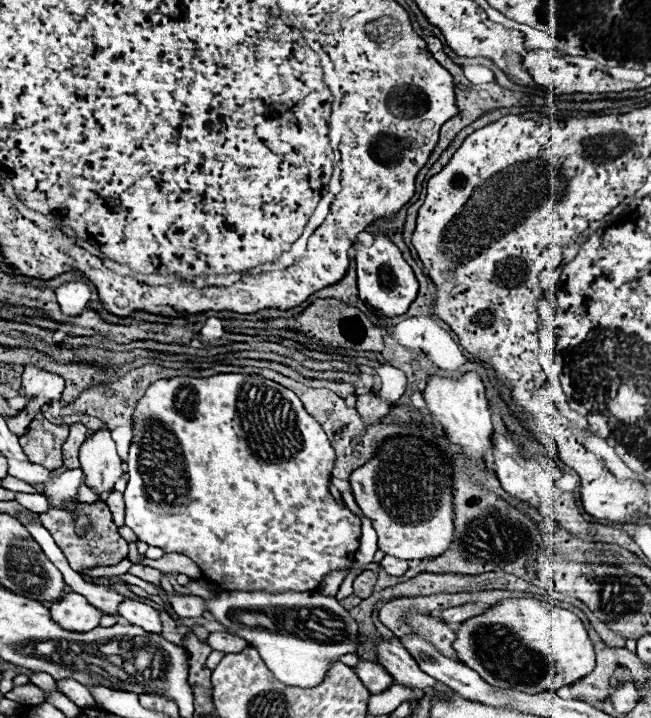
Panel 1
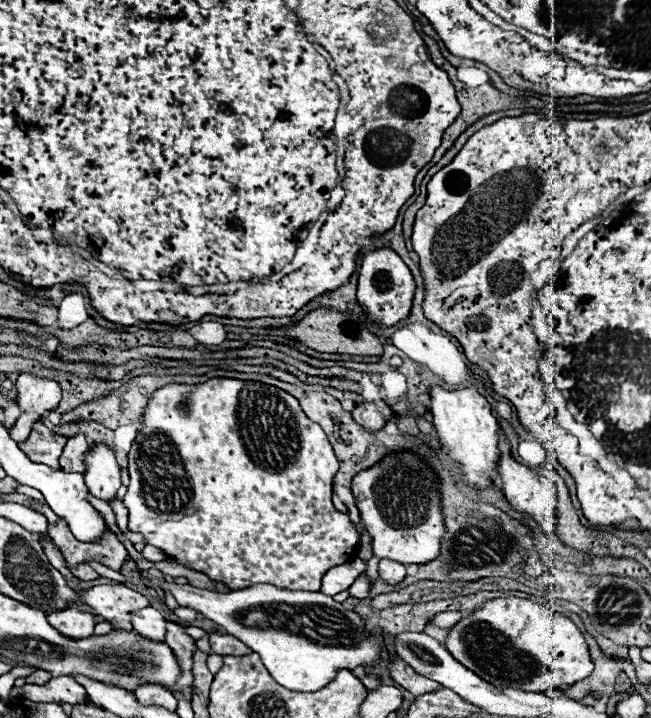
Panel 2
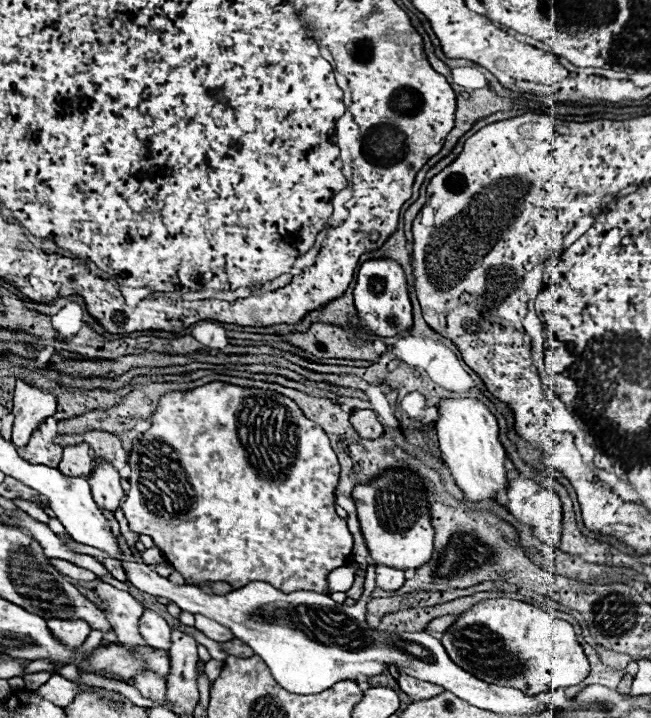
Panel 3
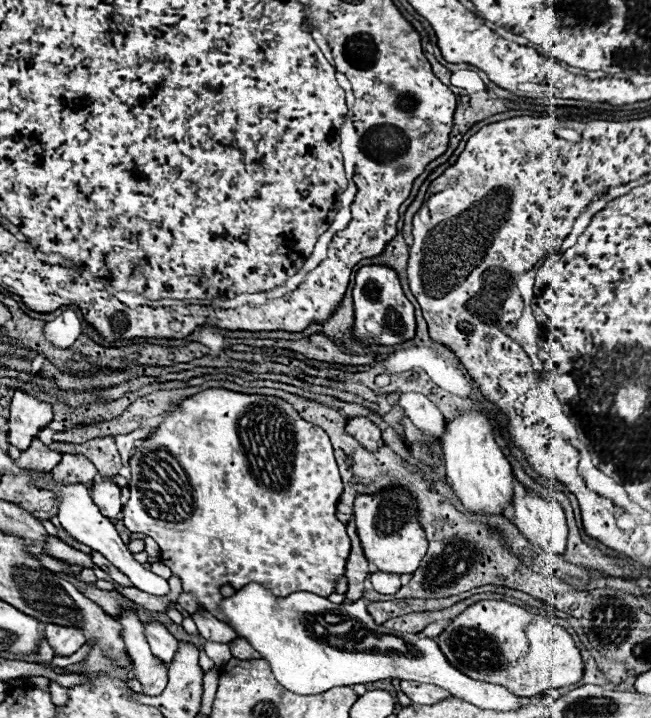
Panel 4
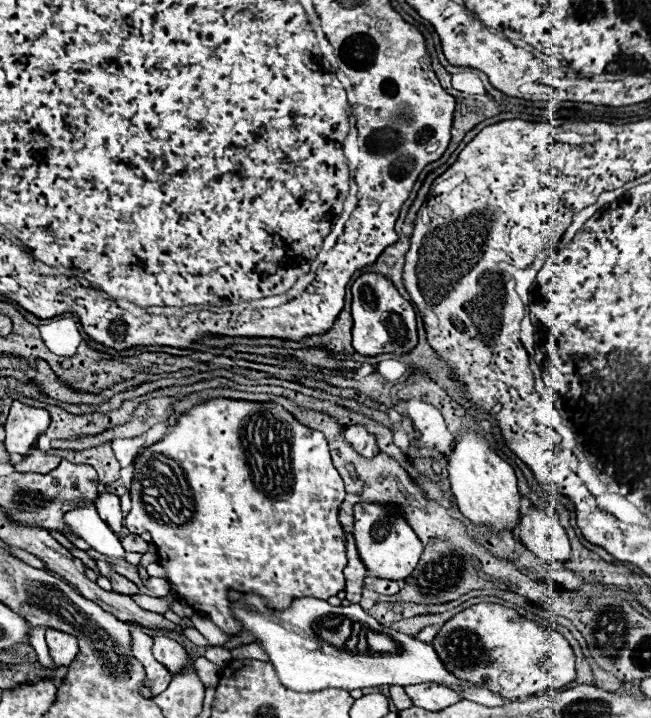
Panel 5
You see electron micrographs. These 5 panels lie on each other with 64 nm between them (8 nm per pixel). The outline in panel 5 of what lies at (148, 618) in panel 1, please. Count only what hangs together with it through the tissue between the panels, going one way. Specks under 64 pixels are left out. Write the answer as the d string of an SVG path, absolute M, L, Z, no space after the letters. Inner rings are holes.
M154 630L152 640L154 640L154 644L152 644L154 658L160 664L164 664L172 674L180 672L180 668L184 668L188 664L186 662L186 650L176 640L172 640L168 634Z

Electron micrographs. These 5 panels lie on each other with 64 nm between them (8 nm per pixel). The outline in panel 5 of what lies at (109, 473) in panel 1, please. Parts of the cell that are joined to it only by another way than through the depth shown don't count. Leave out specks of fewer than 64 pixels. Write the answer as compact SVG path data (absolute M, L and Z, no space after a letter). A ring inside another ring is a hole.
M104 488L98 498L96 498L96 508L102 520L106 520L106 524L120 534L122 530L122 512L120 512L120 498L112 492L108 492L108 488Z

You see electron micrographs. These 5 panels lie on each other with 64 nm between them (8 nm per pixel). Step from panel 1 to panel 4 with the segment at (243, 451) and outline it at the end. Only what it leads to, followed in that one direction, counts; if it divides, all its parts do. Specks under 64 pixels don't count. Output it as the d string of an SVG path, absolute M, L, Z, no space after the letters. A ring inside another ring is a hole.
M208 388L202 390L190 398L184 398L180 404L170 406L170 414L166 414L160 422L160 426L148 436L138 452L130 458L130 500L124 506L124 524L130 532L142 532L150 538L154 538L160 546L162 562L172 570L174 576L182 580L182 588L188 592L196 592L196 598L216 616L220 618L220 612L216 612L222 596L220 586L230 584L236 590L244 588L244 584L258 582L270 588L276 596L288 596L292 592L314 592L318 596L330 596L336 592L336 578L344 572L346 560L350 554L350 540L346 534L346 526L336 518L336 504L340 500L342 492L342 480L338 472L338 464L334 458L332 444L328 436L322 432L322 428L308 424L300 418L300 414L292 408L292 404L284 402L276 396L262 396L262 394L240 394L226 388Z

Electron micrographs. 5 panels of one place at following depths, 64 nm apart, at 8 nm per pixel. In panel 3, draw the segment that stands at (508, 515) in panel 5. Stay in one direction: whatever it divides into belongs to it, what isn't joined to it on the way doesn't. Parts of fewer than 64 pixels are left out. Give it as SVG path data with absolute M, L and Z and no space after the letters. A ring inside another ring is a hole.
M442 398L438 404L436 432L444 462L452 470L456 484L462 488L468 500L498 498L506 488L504 448L498 440L498 422L494 414L476 398Z

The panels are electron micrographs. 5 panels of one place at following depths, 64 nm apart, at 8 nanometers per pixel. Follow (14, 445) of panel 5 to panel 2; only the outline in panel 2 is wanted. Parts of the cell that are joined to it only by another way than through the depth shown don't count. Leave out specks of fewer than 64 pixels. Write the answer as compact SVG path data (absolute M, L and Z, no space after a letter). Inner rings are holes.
M20 374L18 382L18 404L20 404L20 416L16 424L10 428L10 436L16 442L22 442L28 438L28 432L32 430L34 420L40 420L46 410L54 410L62 398L60 382L50 378L40 378L36 374Z

